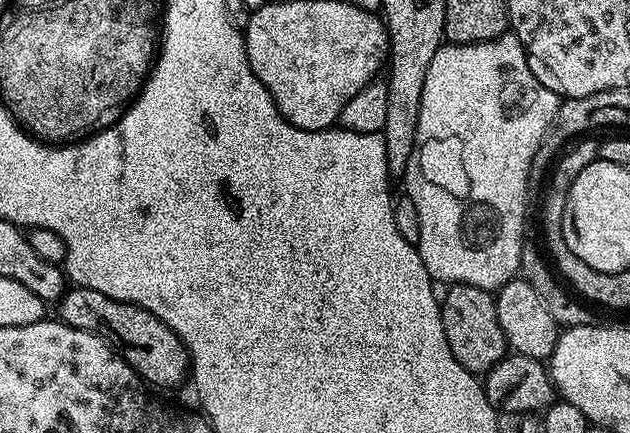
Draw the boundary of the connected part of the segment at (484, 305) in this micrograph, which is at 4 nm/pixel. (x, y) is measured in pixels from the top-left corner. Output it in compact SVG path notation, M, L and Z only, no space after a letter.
M452 285L445 291L446 297L444 293L440 304L448 347L452 347L456 363L464 366L469 373L484 375L508 352L506 336L496 315L495 294L491 290L471 285Z

